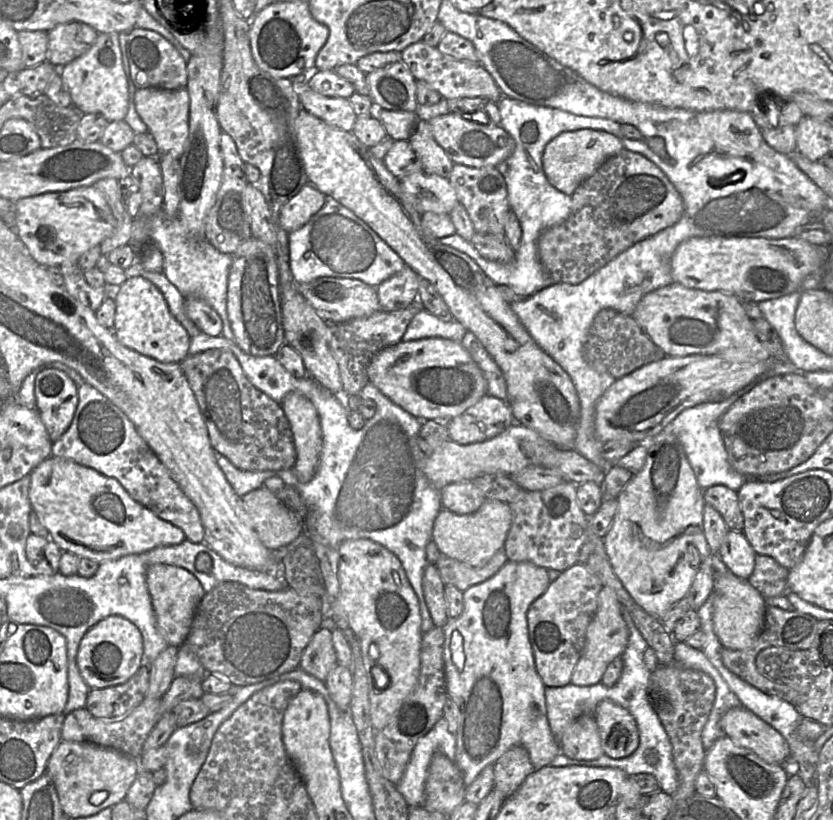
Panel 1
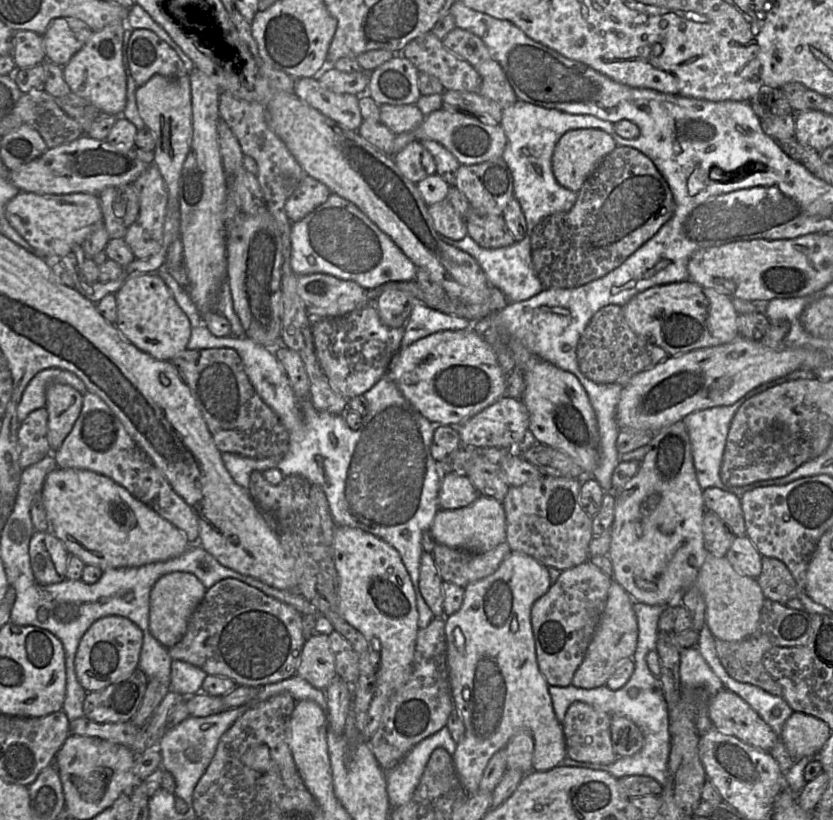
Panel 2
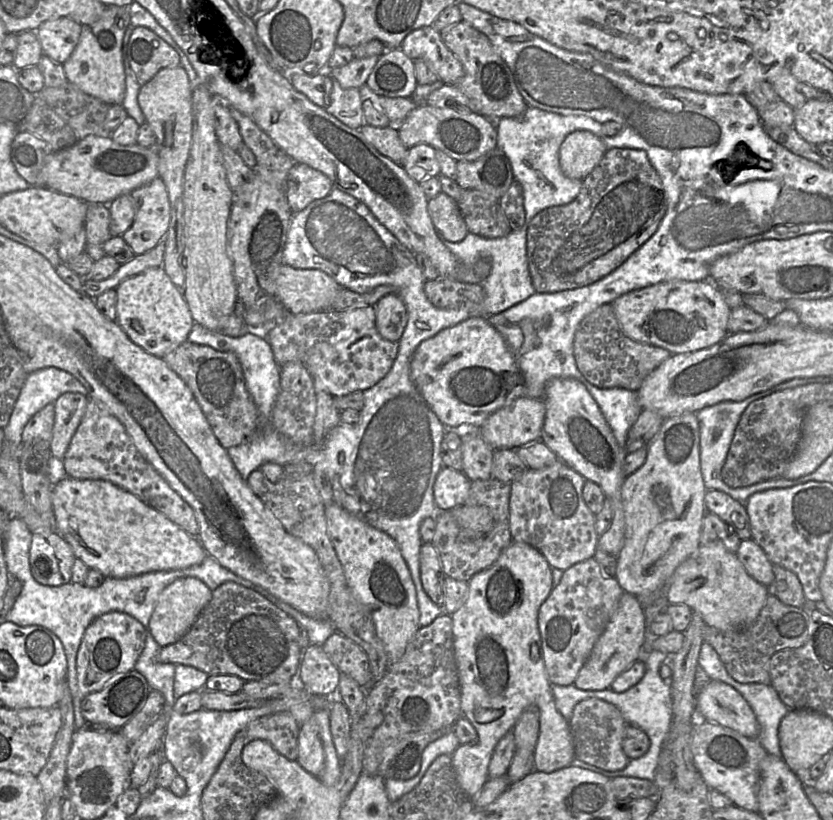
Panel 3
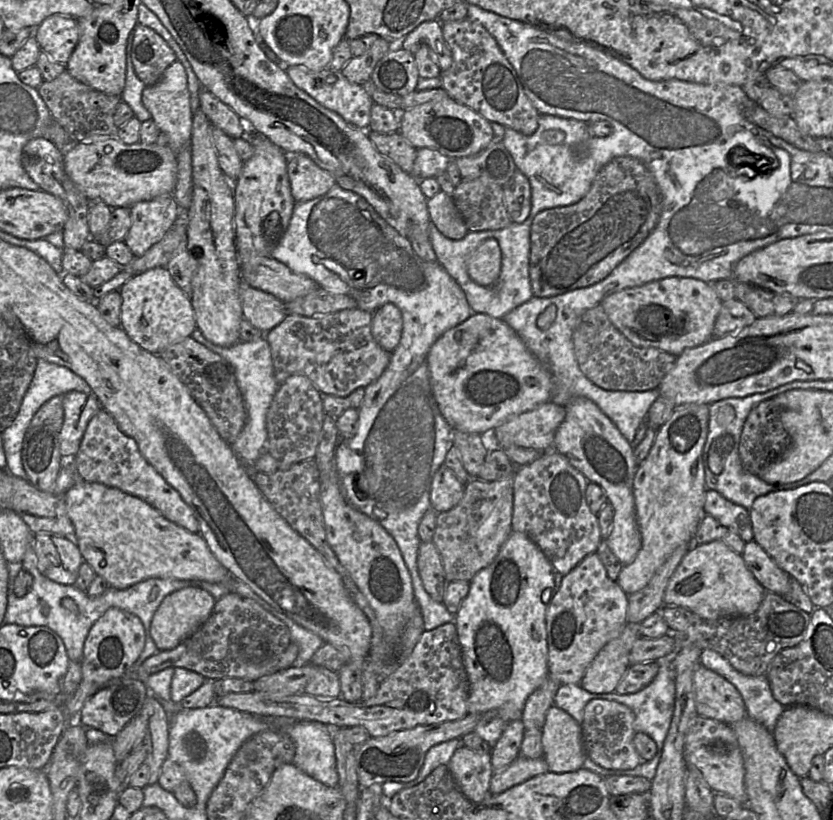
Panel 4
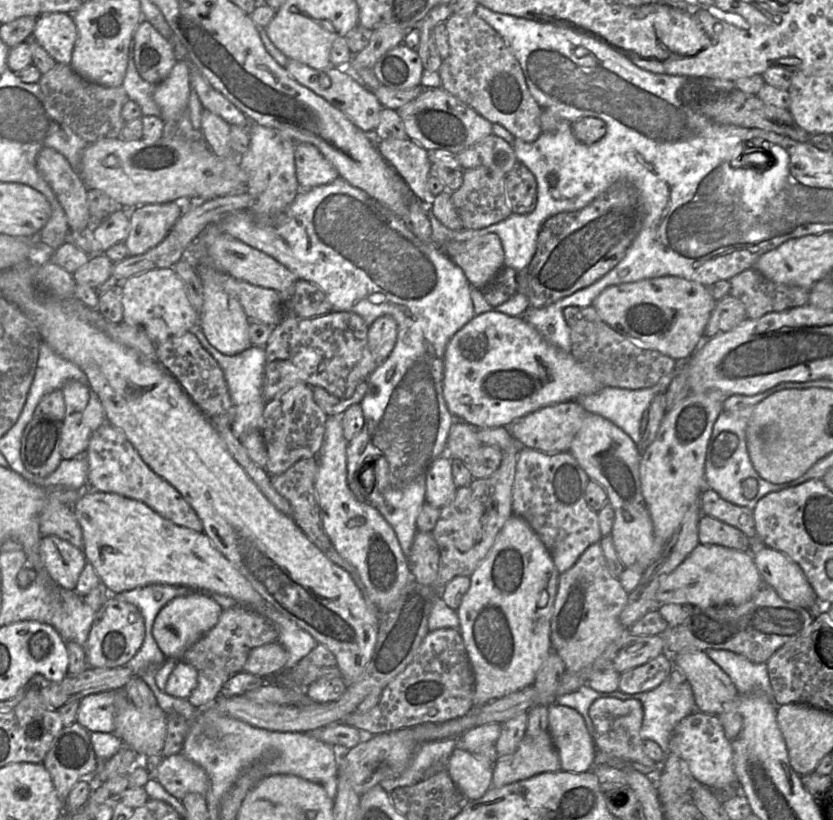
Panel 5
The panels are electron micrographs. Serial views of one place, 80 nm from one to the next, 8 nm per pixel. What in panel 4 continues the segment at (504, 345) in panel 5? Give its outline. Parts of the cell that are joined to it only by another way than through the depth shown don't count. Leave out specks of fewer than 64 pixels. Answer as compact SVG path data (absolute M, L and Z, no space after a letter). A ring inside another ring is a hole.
M473 313L467 320L443 333L431 346L427 364L433 396L453 430L486 436L510 418L534 409L551 398L552 377L549 371L509 325L487 314Z

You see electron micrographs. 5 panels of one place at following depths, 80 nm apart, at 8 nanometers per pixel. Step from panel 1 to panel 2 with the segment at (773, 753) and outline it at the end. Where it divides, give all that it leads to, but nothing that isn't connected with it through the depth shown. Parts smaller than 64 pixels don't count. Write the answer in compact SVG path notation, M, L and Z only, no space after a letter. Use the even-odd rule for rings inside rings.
M723 689L712 697L707 705L708 717L713 727L723 734L732 735L746 744L770 752L780 740L768 724L737 694Z

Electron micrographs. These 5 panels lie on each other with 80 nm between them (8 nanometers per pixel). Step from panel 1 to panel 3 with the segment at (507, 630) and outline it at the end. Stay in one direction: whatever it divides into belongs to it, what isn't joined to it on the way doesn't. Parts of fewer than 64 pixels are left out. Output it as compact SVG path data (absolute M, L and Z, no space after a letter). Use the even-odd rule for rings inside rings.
M512 541L512 543L501 553L498 559L490 567L478 572L469 580L467 597L464 600L463 604L459 607L459 609L455 611L451 616L454 658L461 692L462 716L465 716L472 723L478 734L478 739L475 743L460 744L458 746L458 748L452 754L452 766L460 788L471 799L474 798L481 791L482 787L489 779L488 766L496 745L503 736L513 730L523 711L529 706L536 706L539 709L540 713L539 736L534 750L534 770L545 773L551 773L562 768L571 766L572 761L575 759L575 750L569 722L559 713L556 708L551 691L552 684L548 680L545 671L541 636L538 627L539 609L553 590L552 579L552 567L549 565L546 558L537 549L526 543Z

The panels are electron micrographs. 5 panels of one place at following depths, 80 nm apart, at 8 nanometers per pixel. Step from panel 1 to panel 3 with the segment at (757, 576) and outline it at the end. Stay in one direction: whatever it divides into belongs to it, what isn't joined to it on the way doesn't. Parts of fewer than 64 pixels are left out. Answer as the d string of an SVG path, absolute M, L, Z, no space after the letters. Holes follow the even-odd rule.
M773 565L773 573L774 581L767 587L768 594L777 597L785 605L802 608L806 599L797 576L778 565Z

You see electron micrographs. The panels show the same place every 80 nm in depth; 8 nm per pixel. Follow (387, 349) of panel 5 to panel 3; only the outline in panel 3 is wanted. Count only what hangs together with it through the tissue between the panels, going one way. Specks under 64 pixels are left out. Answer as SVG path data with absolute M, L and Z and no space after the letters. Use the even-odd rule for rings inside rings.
M389 293L374 305L375 325L380 336L399 342L408 320L406 306L398 294Z

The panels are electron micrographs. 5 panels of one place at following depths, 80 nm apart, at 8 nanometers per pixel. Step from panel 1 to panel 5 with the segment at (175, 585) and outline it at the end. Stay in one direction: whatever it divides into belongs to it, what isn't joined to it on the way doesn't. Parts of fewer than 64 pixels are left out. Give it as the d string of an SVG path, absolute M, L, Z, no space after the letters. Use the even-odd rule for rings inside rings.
M206 592L176 597L158 613L152 627L153 637L167 659L181 660L185 651L217 624L222 611Z

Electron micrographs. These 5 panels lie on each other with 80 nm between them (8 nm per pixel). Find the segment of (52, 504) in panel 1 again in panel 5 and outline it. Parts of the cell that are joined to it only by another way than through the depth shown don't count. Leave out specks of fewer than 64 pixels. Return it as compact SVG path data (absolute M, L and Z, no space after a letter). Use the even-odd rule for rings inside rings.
M88 489L73 507L81 526L82 551L111 594L147 585L187 586L235 599L255 611L267 602L204 532L176 525L146 504L114 493Z

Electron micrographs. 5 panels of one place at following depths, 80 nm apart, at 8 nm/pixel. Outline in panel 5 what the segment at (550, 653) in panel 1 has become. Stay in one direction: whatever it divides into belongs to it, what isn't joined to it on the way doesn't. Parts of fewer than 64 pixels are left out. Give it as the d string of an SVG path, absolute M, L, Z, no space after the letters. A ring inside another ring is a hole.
M600 541L589 546L572 568L559 575L551 618L551 651L563 661L566 671L591 666L606 648L628 629L620 623L628 595L608 569Z

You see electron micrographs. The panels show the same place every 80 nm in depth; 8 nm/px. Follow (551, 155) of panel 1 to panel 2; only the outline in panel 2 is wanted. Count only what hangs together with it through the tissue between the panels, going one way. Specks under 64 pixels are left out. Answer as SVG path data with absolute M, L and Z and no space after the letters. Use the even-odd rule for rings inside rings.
M580 128L567 131L558 140L552 156L552 170L555 179L564 188L578 192L585 180L616 147L614 138L600 129Z

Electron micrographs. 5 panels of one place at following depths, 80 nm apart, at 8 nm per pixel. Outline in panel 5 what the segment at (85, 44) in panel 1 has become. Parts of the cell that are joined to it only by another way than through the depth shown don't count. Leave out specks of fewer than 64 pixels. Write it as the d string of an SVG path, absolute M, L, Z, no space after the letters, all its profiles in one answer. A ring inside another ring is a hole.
M47 13L37 18L32 38L56 63L70 64L78 30L72 14Z

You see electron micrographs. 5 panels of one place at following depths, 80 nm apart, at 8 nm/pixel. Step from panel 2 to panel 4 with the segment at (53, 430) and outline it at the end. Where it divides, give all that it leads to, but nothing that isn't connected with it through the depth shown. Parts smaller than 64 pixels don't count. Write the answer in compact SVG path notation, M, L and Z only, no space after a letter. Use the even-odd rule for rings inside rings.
M70 391L62 399L64 419L59 430L62 463L74 458L90 419L102 409L93 392Z

